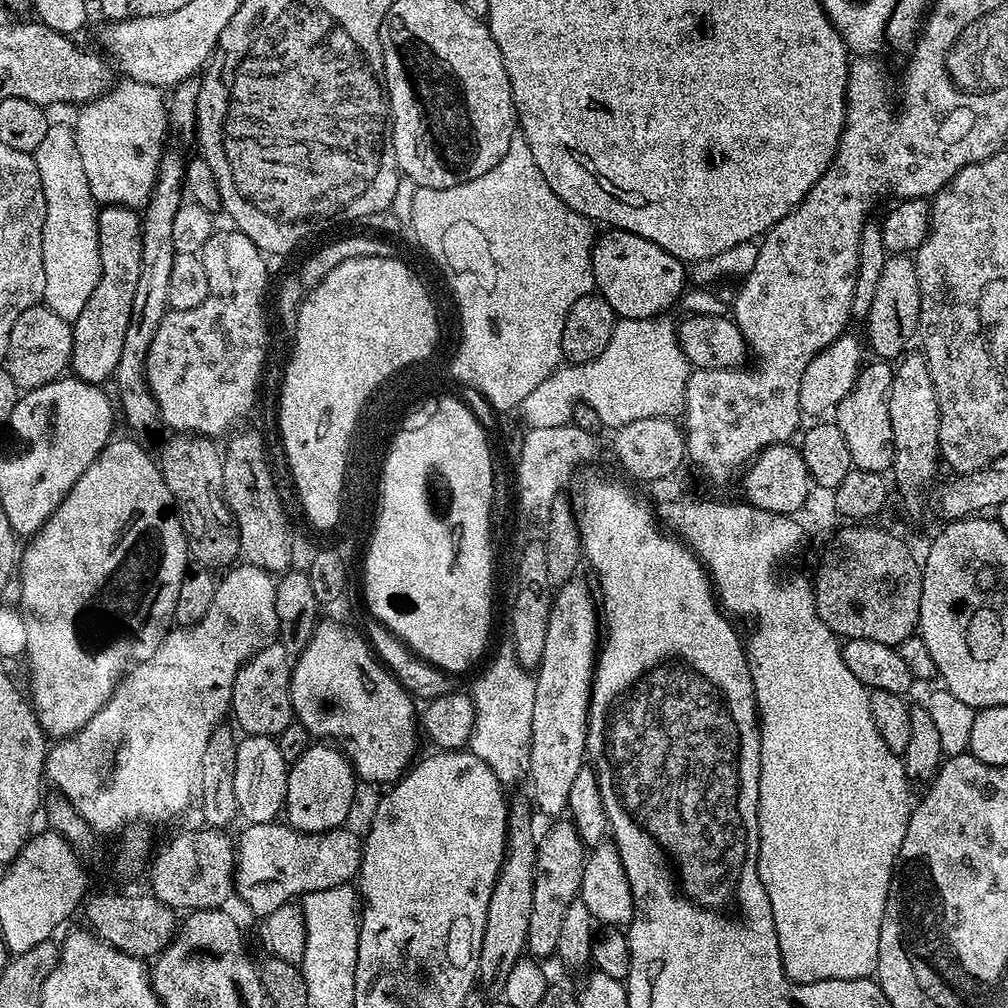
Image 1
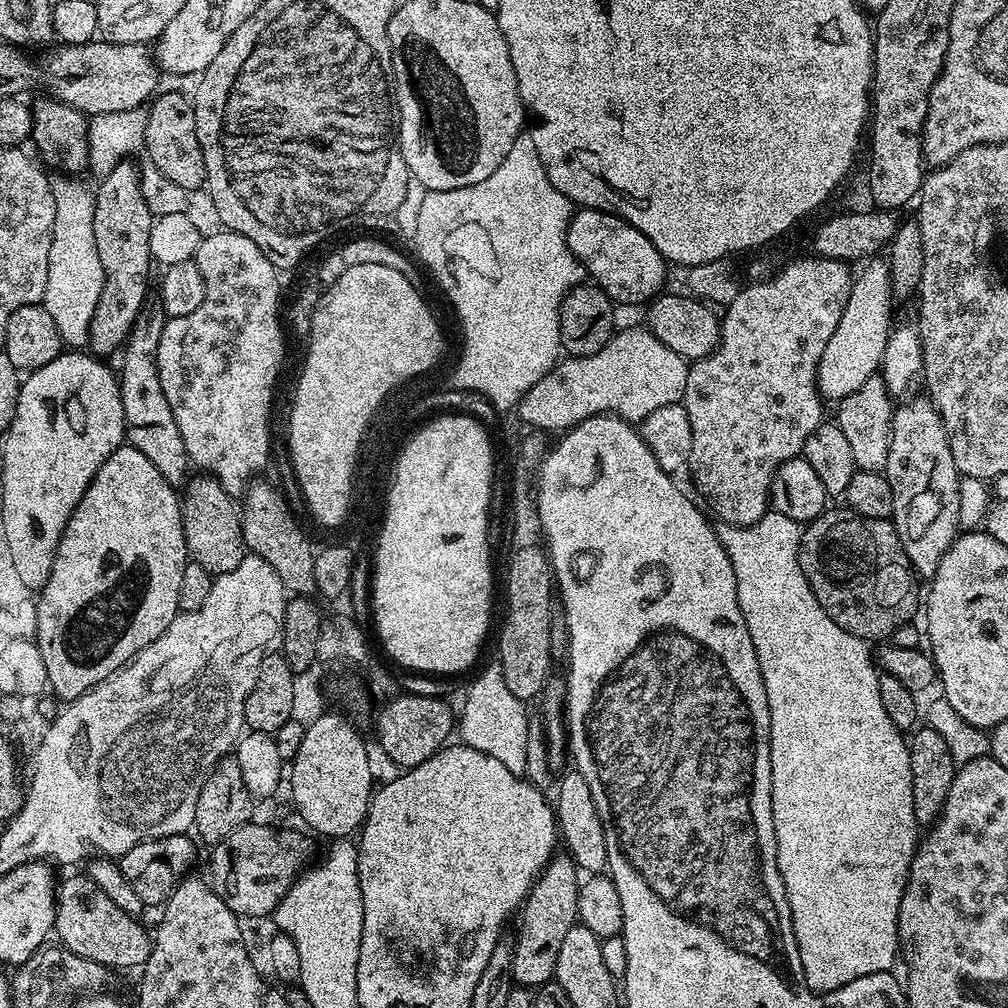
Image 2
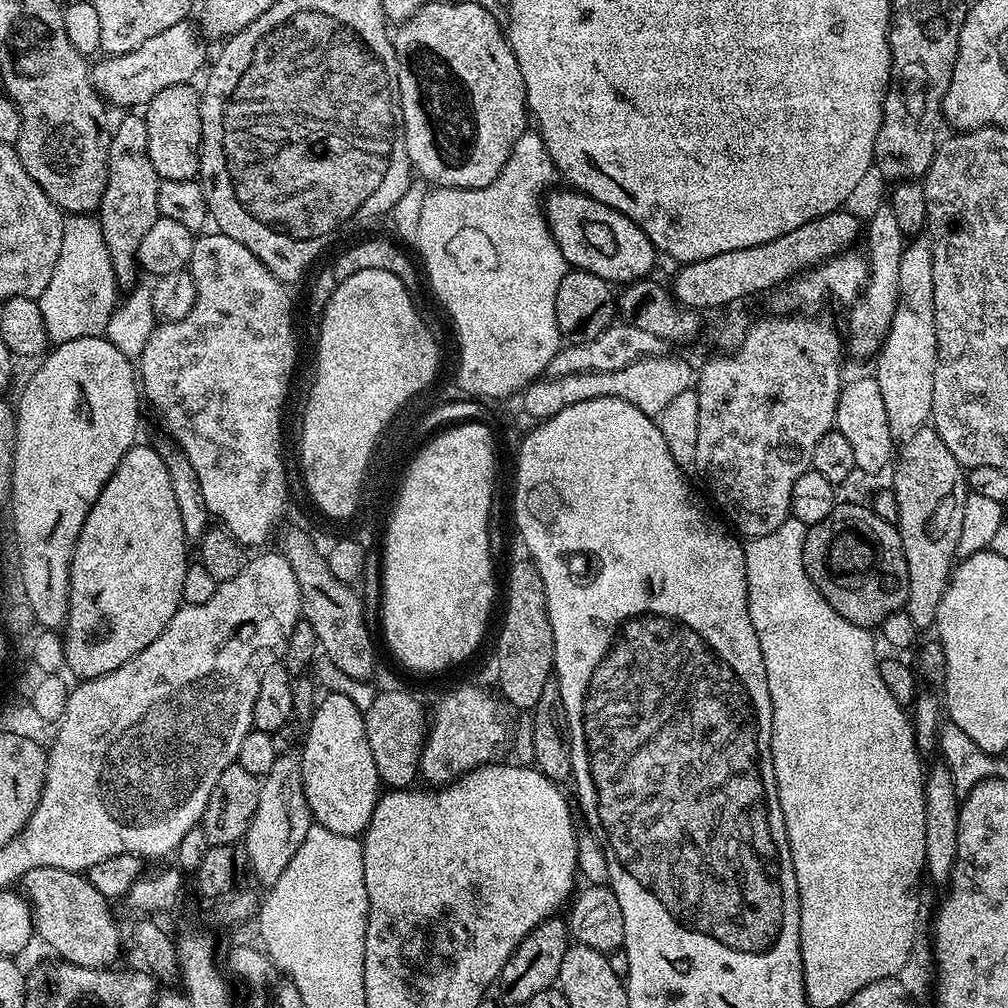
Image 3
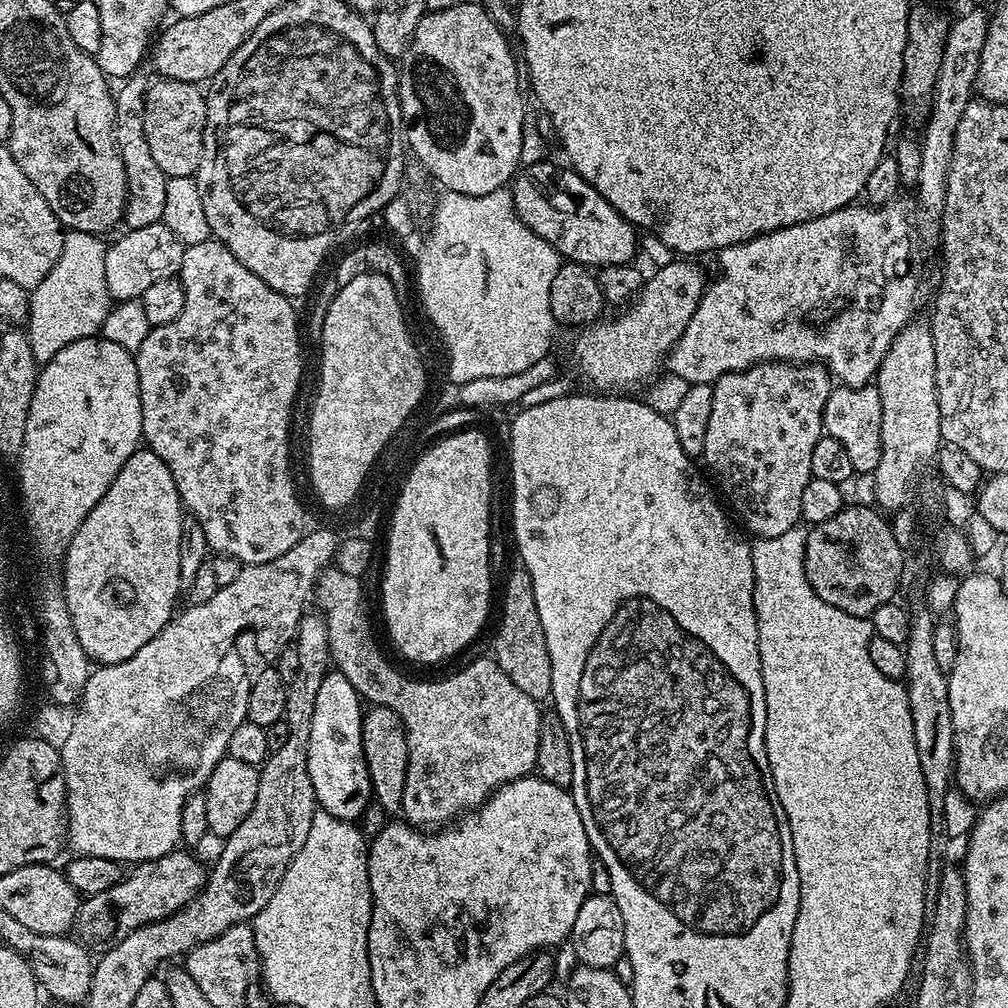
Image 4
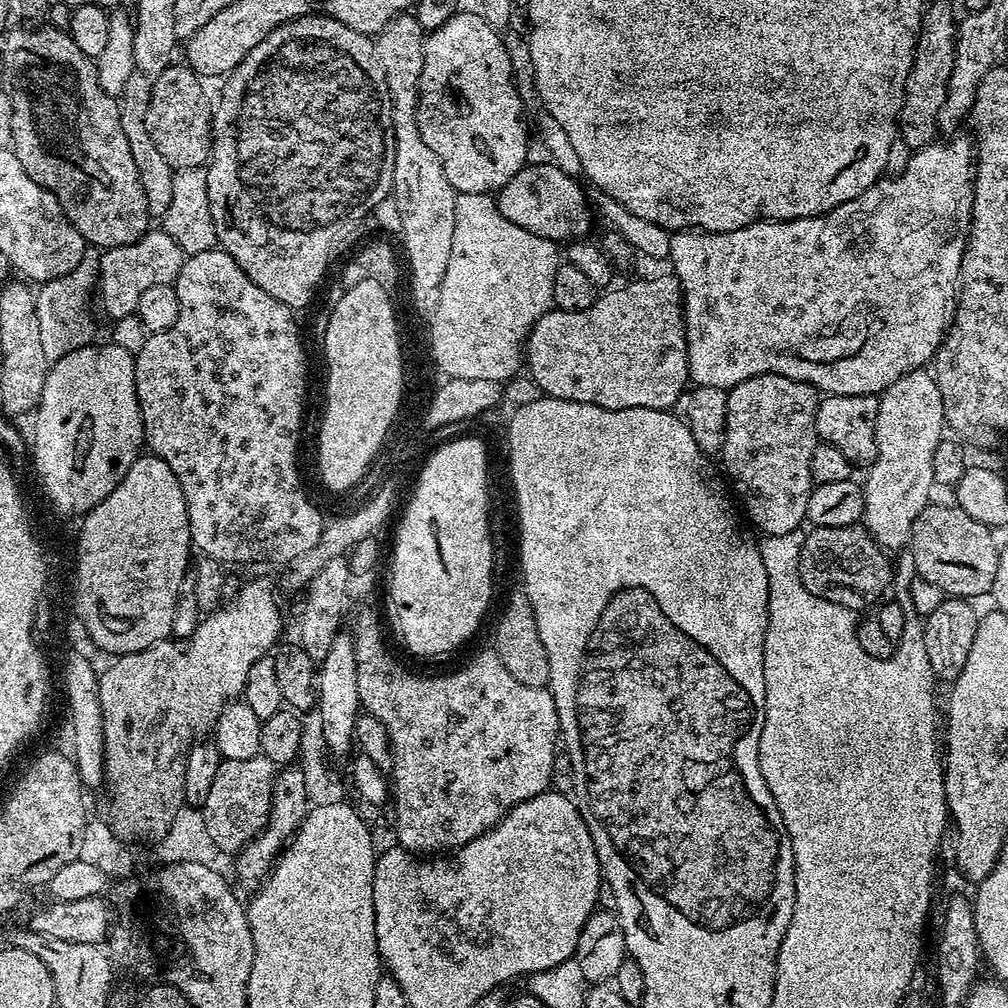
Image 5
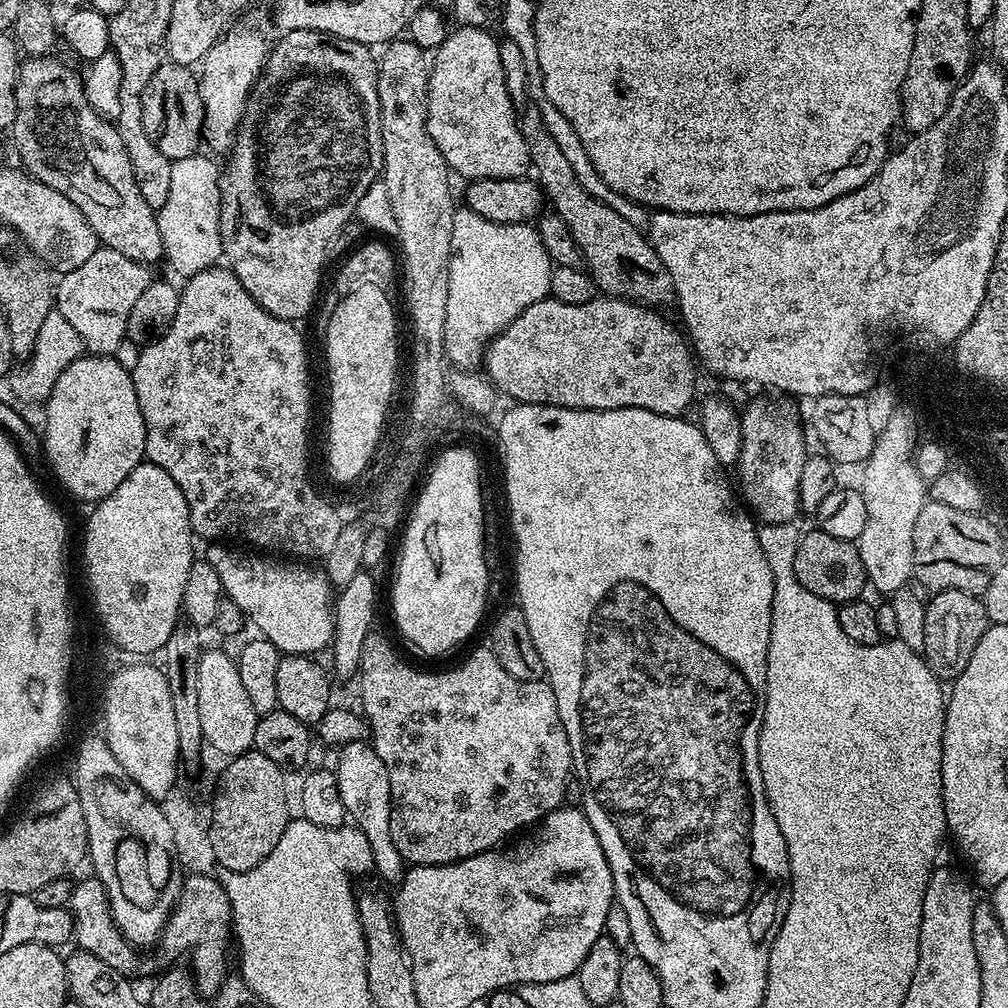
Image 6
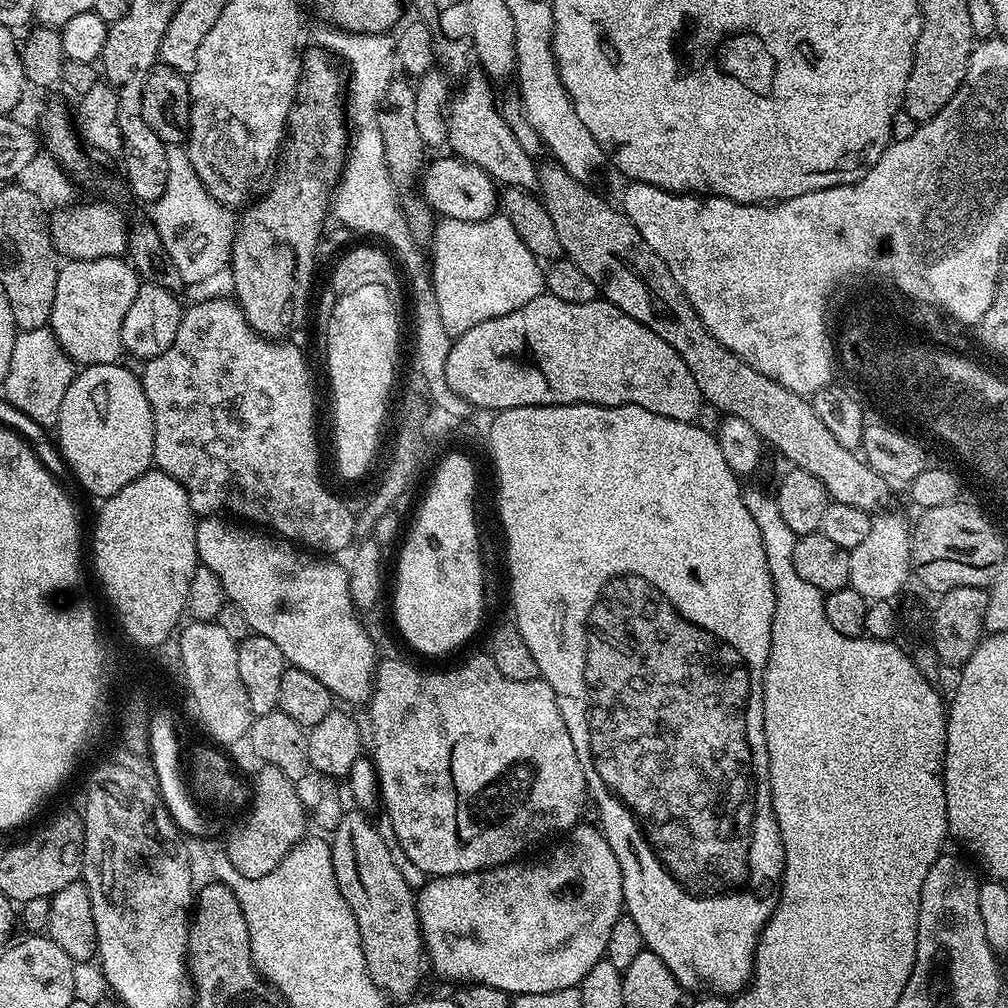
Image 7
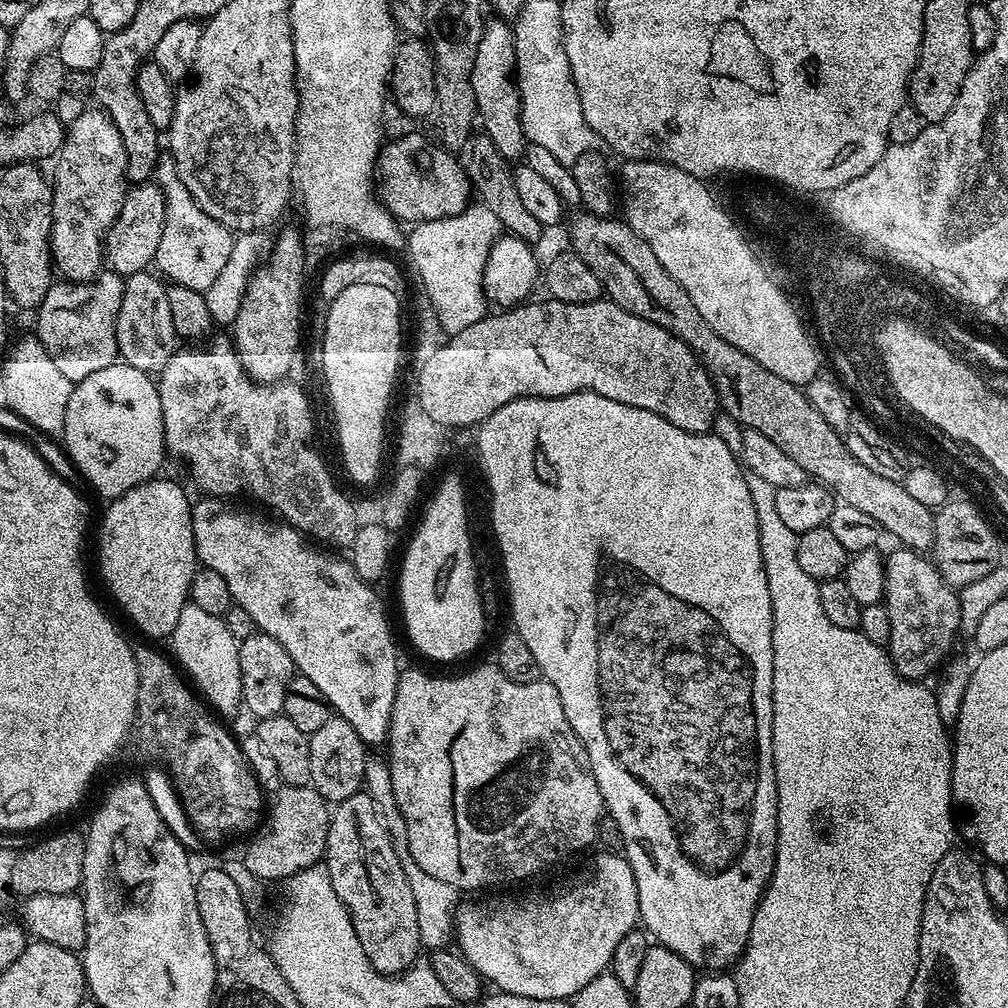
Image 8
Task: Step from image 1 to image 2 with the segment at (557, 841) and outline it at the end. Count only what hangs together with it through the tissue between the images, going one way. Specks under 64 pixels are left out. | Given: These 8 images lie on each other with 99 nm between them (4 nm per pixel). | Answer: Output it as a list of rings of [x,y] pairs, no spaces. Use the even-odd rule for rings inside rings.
[[[553,855],[518,912],[520,929],[512,944],[512,978],[517,985],[533,990],[555,977],[562,941],[566,939],[570,926],[578,923],[578,894],[582,876],[570,855],[560,855]]]

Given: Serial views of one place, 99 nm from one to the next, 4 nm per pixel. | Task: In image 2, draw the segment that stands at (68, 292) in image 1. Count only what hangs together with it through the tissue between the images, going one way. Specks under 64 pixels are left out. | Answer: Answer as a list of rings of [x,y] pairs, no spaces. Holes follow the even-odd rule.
[[[74,178],[56,180],[52,186],[55,202],[54,230],[50,238],[50,270],[46,274],[46,290],[42,306],[54,318],[61,341],[69,349],[87,345],[90,318],[102,295],[104,271],[98,262],[98,242],[94,242],[95,193]],[[74,180],[74,181],[72,181]]]

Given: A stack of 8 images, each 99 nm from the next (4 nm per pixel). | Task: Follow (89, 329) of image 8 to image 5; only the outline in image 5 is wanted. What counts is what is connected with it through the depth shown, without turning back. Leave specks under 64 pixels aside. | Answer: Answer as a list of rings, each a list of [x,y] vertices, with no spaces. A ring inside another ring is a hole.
[[[149,230],[128,245],[103,249],[99,253],[99,257],[98,296],[100,292],[100,304],[104,307],[104,312],[110,319],[120,320],[123,316],[131,317],[135,313],[138,298],[142,298],[142,293],[150,290],[150,286],[175,285],[178,274],[184,265],[186,254],[178,246],[178,242],[174,242],[174,238],[170,238],[170,234],[166,234],[163,230],[156,230],[156,232],[155,230]]]

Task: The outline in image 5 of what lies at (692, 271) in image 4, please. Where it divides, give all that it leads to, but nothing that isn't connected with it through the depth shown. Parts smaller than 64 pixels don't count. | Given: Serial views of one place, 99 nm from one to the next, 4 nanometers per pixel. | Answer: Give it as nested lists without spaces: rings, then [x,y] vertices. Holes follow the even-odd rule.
[[[667,275],[652,276],[649,280],[632,280],[629,284],[622,285],[621,288],[613,287],[611,290],[597,295],[594,306],[586,306],[586,310],[562,310],[553,307],[542,318],[538,318],[538,322],[532,327],[532,332],[526,341],[526,372],[534,382],[538,382],[541,393],[559,400],[602,406],[606,410],[622,410],[623,408],[671,409],[680,395],[689,387],[690,381],[688,379],[688,344],[684,341],[684,294],[682,285],[675,275]]]

